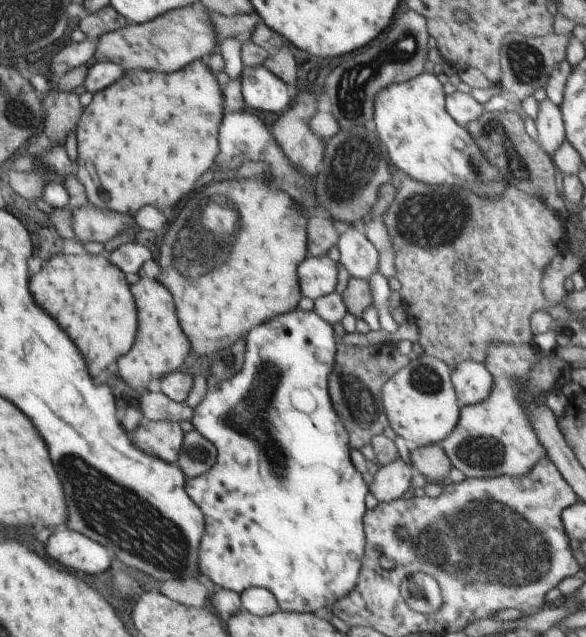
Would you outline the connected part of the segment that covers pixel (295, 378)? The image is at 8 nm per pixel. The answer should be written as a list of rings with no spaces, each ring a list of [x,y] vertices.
[[[296,308],[254,327],[246,337],[246,343],[248,347],[242,371],[227,381],[209,375],[206,378],[208,391],[200,405],[193,409],[191,422],[194,429],[208,439],[217,451],[216,463],[206,473],[186,479],[188,497],[196,502],[204,514],[204,532],[198,547],[198,569],[222,589],[241,594],[246,589],[264,588],[274,595],[280,610],[314,614],[318,609],[324,609],[328,605],[334,606],[338,599],[342,599],[356,587],[364,557],[363,517],[368,510],[365,506],[365,497],[368,495],[369,486],[364,483],[362,474],[356,471],[352,463],[350,438],[342,425],[342,420],[336,415],[329,394],[329,377],[334,371],[336,357],[336,335],[332,326],[315,310],[303,311]]]

